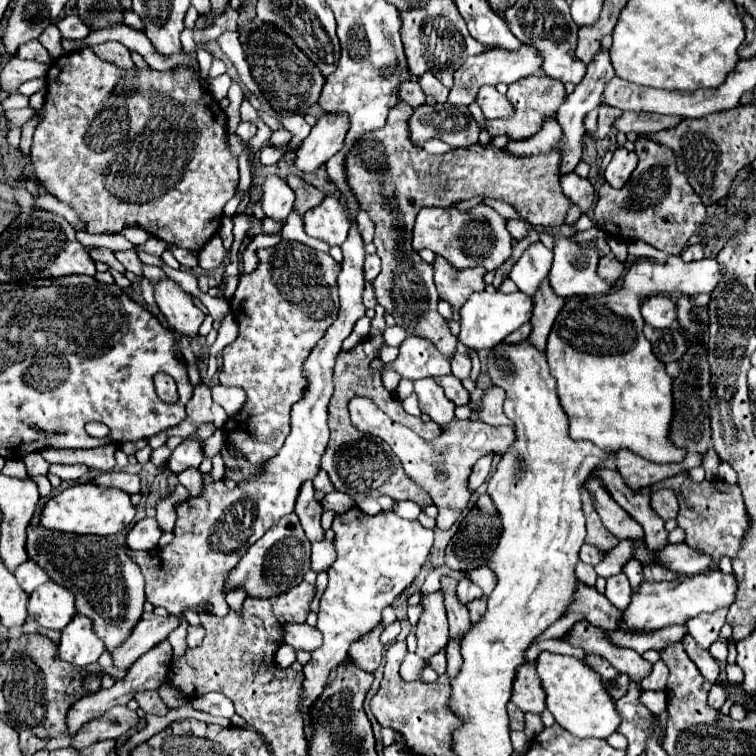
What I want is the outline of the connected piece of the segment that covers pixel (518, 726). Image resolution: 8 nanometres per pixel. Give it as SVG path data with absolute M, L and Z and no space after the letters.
M512 701L508 703L508 715L510 715L510 729L522 731L524 729L524 713Z

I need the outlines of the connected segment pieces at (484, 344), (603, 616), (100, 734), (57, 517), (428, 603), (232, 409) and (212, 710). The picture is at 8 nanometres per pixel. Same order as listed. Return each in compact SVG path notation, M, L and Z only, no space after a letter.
M486 289L484 293L474 293L468 303L464 303L462 311L460 311L460 325L462 331L458 335L458 339L474 349L492 349L492 345L500 343L506 335L510 335L512 331L516 331L520 325L528 323L532 317L532 309L534 309L534 301L530 295L516 291L516 293L500 293L494 289Z
M578 583L576 591L576 601L572 609L568 611L578 611L586 617L588 623L600 629L614 631L620 627L622 621L622 611L618 611L604 595L600 595L594 587L588 587L584 583Z
M126 705L112 707L98 719L92 719L80 729L80 735L72 737L72 747L82 749L100 739L120 739L128 729L138 725L136 711L130 711Z
M92 481L78 483L74 487L64 489L60 495L50 499L44 505L40 525L46 529L56 529L64 533L78 533L78 535L116 535L122 529L126 529L134 519L134 505L130 503L130 495L114 489L114 487L100 487Z
M432 593L428 597L422 597L424 613L416 625L416 655L424 661L428 661L432 655L442 651L450 639L448 635L448 619L446 609L442 603L442 593Z
M214 385L212 387L212 397L214 397L214 403L224 407L228 417L236 415L242 409L242 405L244 405L244 391L240 387Z
M206 693L206 695L194 697L190 703L200 711L206 711L206 713L218 715L218 717L226 717L226 719L230 719L236 713L232 701L222 693Z

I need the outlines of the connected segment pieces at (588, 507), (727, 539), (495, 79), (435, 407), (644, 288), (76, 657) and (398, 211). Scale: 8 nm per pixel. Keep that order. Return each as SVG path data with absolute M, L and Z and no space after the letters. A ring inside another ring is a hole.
M582 485L580 491L582 491L582 509L584 509L584 515L586 515L586 531L588 531L586 543L594 545L602 551L610 551L610 549L616 547L619 540L602 525L596 509L592 505L592 497L590 497L590 493L586 491L584 485Z
M680 471L678 475L664 479L660 483L650 485L650 489L672 489L680 503L678 513L678 527L686 531L686 541L694 549L702 549L714 557L714 567L718 567L718 561L722 555L734 557L736 549L740 549L740 541L744 533L748 531L748 513L744 513L744 501L740 487L736 483L726 481L708 481L694 483L688 477L688 471Z
M520 45L516 51L496 47L490 51L484 51L476 57L468 57L466 65L462 65L454 75L454 87L448 95L448 103L450 105L470 105L476 99L478 89L482 85L498 85L498 83L510 85L522 77L534 75L540 67L542 67L542 57L538 55L538 49L532 45Z
M418 379L414 381L414 391L420 399L422 413L430 415L434 423L444 427L454 417L454 403L444 395L444 389L436 385L434 379Z
M670 257L666 265L660 263L648 263L638 261L632 267L628 267L624 275L624 285L618 291L608 293L604 299L608 299L608 311L598 309L584 309L584 303L580 297L566 299L564 307L560 309L554 327L548 335L546 345L546 357L550 365L550 375L556 379L558 385L558 399L570 417L570 437L572 439L586 439L592 441L596 447L604 451L618 451L628 449L648 461L654 463L670 463L670 461L682 461L686 457L684 449L678 449L670 441L670 423L674 419L674 397L672 397L672 377L666 373L666 367L656 355L652 353L650 341L644 337L642 327L642 315L640 315L640 299L658 295L658 293L712 293L718 281L722 279L722 267L716 259L700 259L692 263L682 263L680 257ZM600 323L608 323L606 329L600 327ZM596 339L608 339L614 347L604 347Z
M76 615L70 625L64 627L58 651L60 659L76 667L88 667L104 653L104 643L92 631L92 621L84 615Z
M396 103L386 119L386 125L382 129L374 129L370 133L364 133L354 147L346 155L346 183L350 191L356 195L360 207L370 215L370 219L376 225L376 237L374 245L378 249L378 257L382 261L382 271L378 277L372 281L374 293L378 303L394 315L396 323L408 331L408 335L420 335L430 341L440 349L440 353L448 353L448 357L454 357L456 353L456 337L450 333L448 321L438 313L438 291L432 279L432 265L422 261L422 257L414 251L412 247L412 227L416 213L420 207L438 207L438 205L456 205L460 201L468 201L476 195L486 195L498 201L506 201L516 211L524 221L530 225L546 225L546 227L556 227L562 225L566 219L566 211L570 207L570 201L562 195L562 189L558 185L556 177L556 165L560 163L560 153L550 151L550 153L540 153L532 157L520 157L514 153L508 153L506 149L498 149L492 145L472 145L468 149L454 149L442 155L430 155L422 147L414 145L410 141L410 129L408 121L412 117L414 107L408 103Z

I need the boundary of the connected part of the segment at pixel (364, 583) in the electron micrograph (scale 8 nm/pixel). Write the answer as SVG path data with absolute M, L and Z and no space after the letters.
M350 509L334 517L332 529L336 533L334 545L338 557L328 569L330 581L320 601L316 625L324 637L324 645L312 653L312 661L302 669L304 681L300 689L300 715L304 719L306 739L310 739L312 733L310 709L328 685L332 671L344 661L352 641L374 629L382 619L384 607L390 605L418 577L434 541L432 529L422 527L418 521L402 519L394 511L370 517L360 509Z

